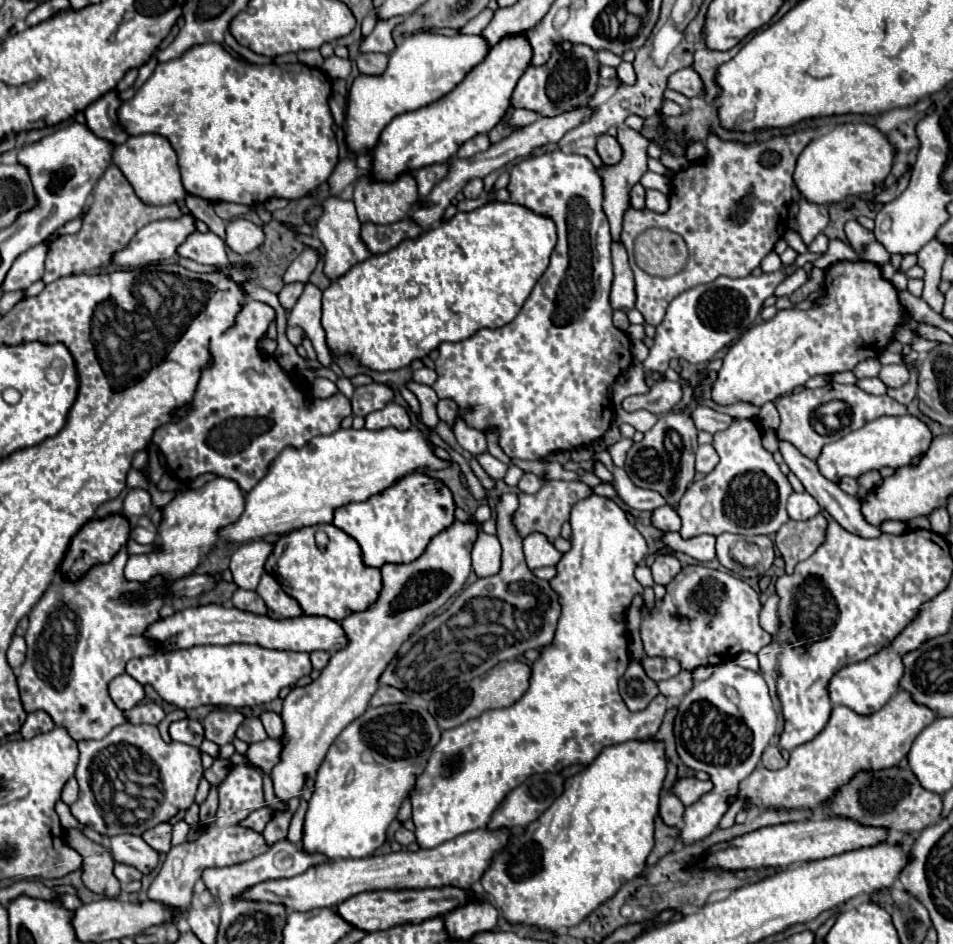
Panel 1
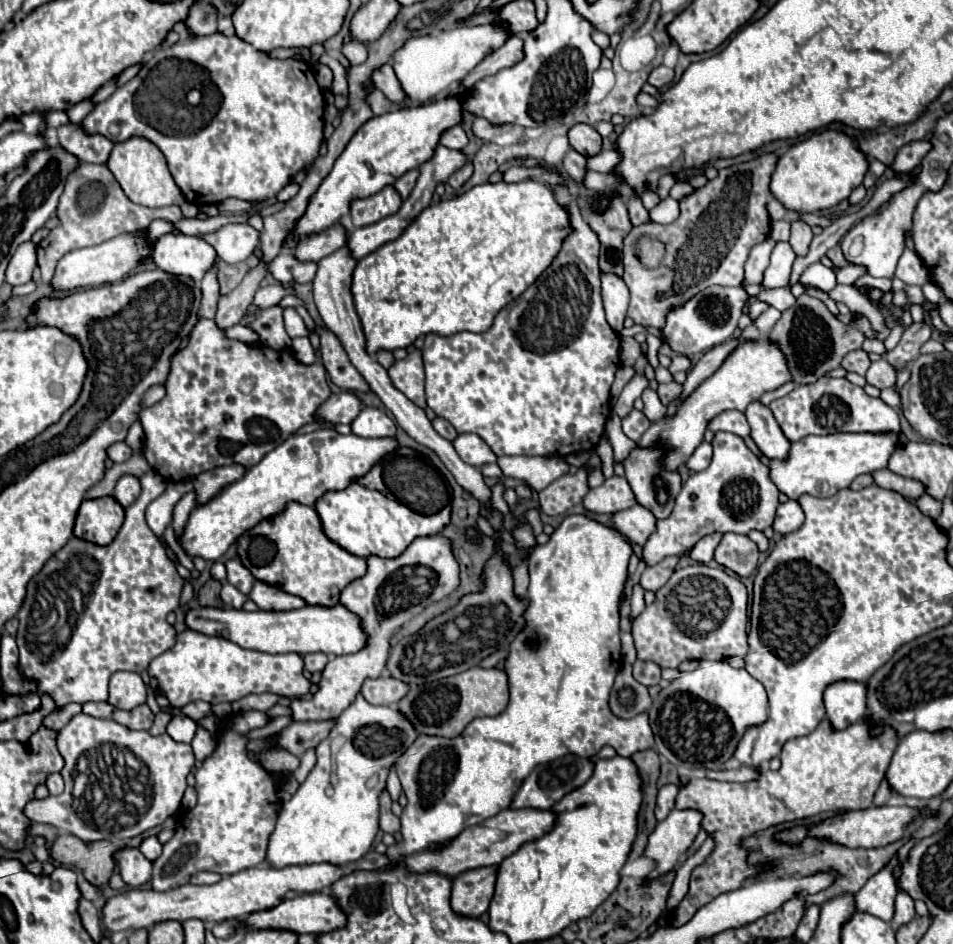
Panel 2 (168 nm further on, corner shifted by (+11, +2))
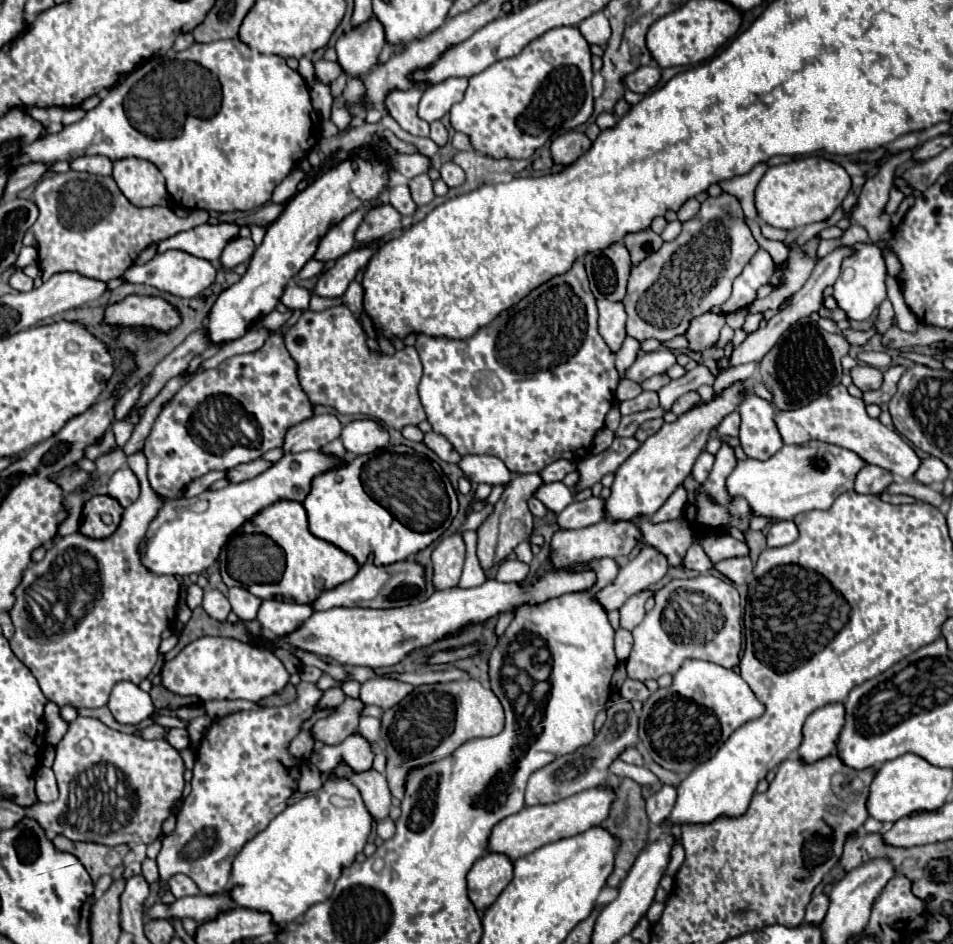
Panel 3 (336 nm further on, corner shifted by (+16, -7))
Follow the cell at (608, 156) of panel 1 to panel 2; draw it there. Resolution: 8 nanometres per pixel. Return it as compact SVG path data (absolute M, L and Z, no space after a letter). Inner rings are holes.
M575 124L569 130L567 138L569 138L571 148L577 150L579 154L583 154L583 156L593 156L593 154L597 154L601 150L601 136L589 124Z

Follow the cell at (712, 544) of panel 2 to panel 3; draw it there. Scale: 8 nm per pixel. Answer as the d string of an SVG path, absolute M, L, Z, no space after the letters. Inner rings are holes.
M710 533L706 535L702 541L700 541L704 553L710 557L712 563L718 563L722 559L728 559L728 557L742 557L742 555L748 555L748 545L734 539L732 535L728 533Z

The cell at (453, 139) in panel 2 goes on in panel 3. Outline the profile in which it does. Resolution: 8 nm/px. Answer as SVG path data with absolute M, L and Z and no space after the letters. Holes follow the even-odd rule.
M434 121L430 125L430 139L438 145L438 147L444 147L448 143L448 131L446 127L440 123L440 121Z

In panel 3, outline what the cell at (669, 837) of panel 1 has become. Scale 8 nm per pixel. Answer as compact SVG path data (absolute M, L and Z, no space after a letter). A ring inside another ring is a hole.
M624 777L620 787L618 787L618 793L616 793L616 801L610 809L610 815L608 819L602 823L602 827L606 827L608 831L612 831L612 835L616 835L620 839L620 847L618 847L618 853L616 853L616 865L614 865L614 873L608 877L608 885L616 887L624 881L624 877L628 875L630 867L634 865L634 859L636 855L644 849L644 845L648 843L648 817L646 817L646 801L642 797L642 789L636 781Z

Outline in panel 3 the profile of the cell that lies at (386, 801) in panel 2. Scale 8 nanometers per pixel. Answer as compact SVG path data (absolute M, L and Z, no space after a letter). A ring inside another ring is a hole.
M338 767L336 775L338 777L348 775L350 781L360 789L362 799L366 803L366 809L370 811L374 821L382 821L388 817L392 795L390 795L386 777L382 773L378 773L374 769L370 769L366 773L352 773L348 767Z

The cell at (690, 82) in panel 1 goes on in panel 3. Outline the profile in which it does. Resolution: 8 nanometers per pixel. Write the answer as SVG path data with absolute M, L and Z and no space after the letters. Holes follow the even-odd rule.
M646 65L646 67L640 67L638 71L630 73L628 79L626 79L626 87L630 91L636 91L636 93L648 93L650 89L654 89L660 81L660 67L654 67L654 65Z

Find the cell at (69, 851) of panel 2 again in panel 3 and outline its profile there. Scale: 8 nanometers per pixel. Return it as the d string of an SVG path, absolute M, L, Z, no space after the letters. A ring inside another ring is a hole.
M56 837L54 847L58 851L72 853L88 871L92 881L96 883L102 875L112 875L118 865L122 865L124 855L130 851L128 845L118 845L118 847L104 847L98 843L72 843L70 839Z

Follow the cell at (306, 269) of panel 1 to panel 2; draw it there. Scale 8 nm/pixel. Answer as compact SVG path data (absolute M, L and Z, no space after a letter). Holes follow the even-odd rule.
M337 222L331 228L327 228L325 232L301 238L301 242L297 244L293 254L297 260L319 262L321 258L333 254L335 250L343 248L345 244L347 244L347 228L341 222Z

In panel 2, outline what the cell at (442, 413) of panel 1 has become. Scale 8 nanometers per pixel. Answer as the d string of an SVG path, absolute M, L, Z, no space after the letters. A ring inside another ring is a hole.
M435 418L433 420L433 428L437 430L437 434L441 434L445 440L449 440L449 442L453 442L455 438L457 438L457 432L455 432L455 428L447 422L447 420L443 420L443 418Z

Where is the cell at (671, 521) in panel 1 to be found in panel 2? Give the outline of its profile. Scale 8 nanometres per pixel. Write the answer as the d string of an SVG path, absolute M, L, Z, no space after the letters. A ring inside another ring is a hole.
M635 504L627 510L615 512L609 522L609 526L613 530L617 530L629 544L639 544L639 546L643 546L645 540L649 538L649 534L653 534L655 524L657 524L657 520L653 518L653 514L639 504Z

